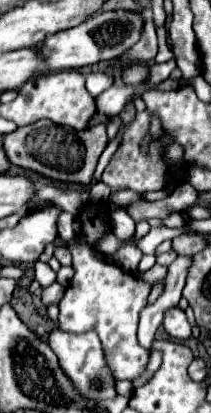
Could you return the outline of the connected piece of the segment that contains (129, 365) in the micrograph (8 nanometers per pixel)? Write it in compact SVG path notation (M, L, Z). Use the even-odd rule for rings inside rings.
M88 202L88 206L80 212L80 236L76 236L74 240L70 240L68 248L72 252L72 268L76 270L74 272L74 278L70 280L68 288L66 288L66 294L60 302L60 316L58 316L58 326L66 332L74 332L74 334L82 334L82 332L90 332L94 330L102 342L102 348L104 348L104 356L114 372L114 376L118 380L136 380L140 378L144 372L146 372L146 366L148 366L148 360L150 360L150 354L138 344L136 340L136 330L138 330L138 320L140 320L140 312L150 304L148 302L148 296L150 296L150 282L144 282L140 280L136 274L128 274L122 266L118 264L112 264L112 262L106 262L106 260L100 260L98 258L98 248L96 244L108 236L112 230L110 230L110 216L108 216L108 206L106 204L94 204L94 202Z

